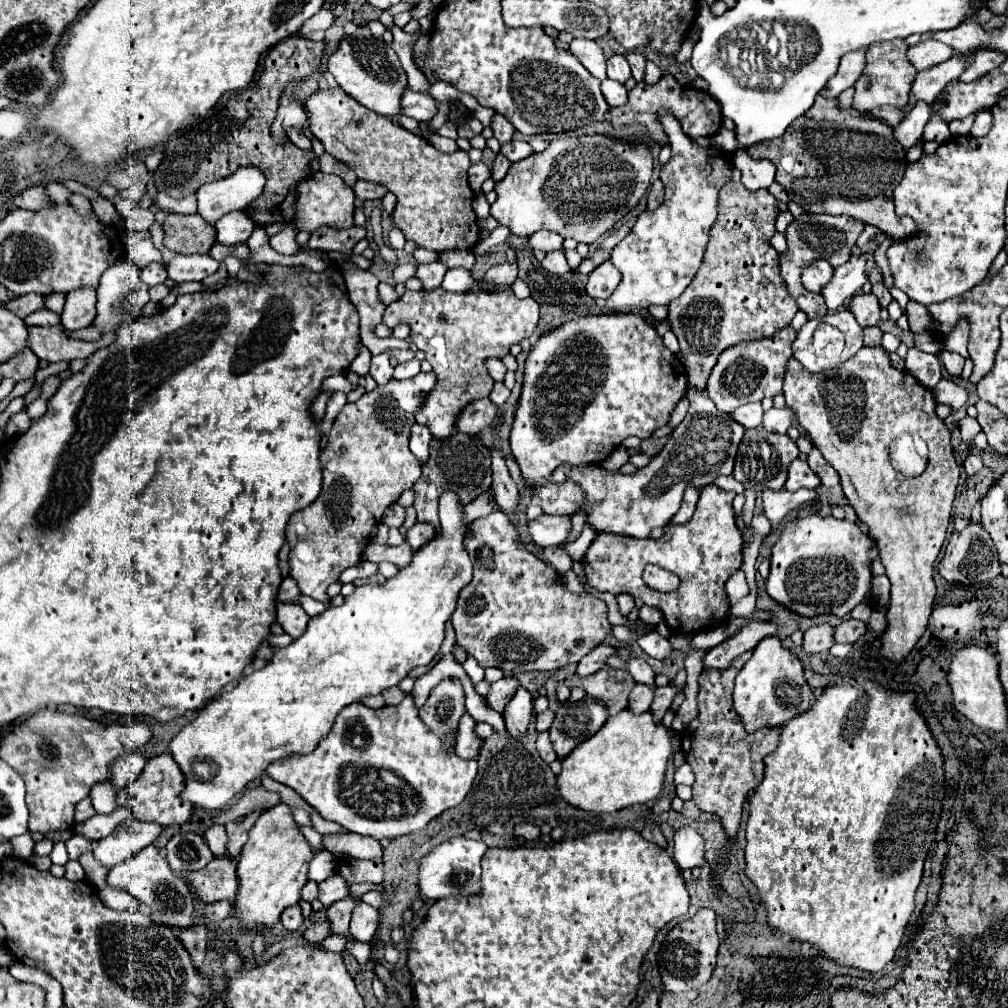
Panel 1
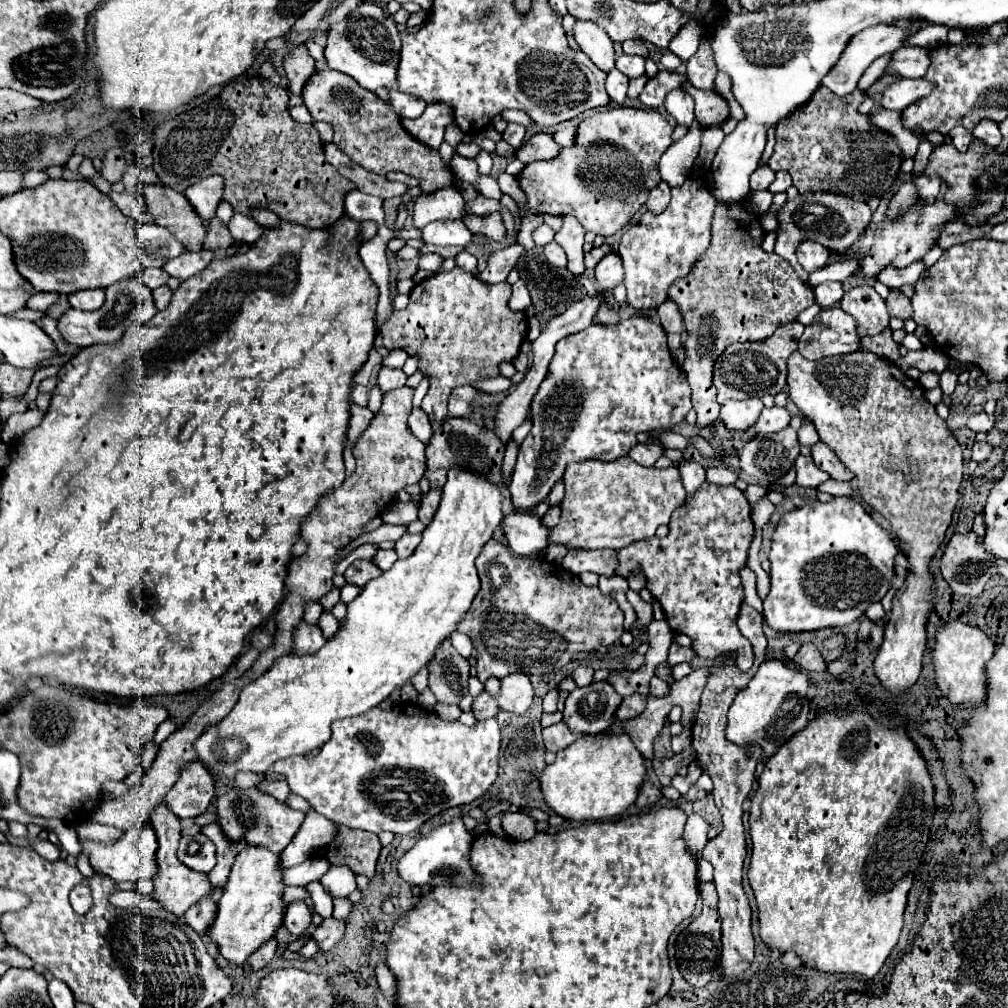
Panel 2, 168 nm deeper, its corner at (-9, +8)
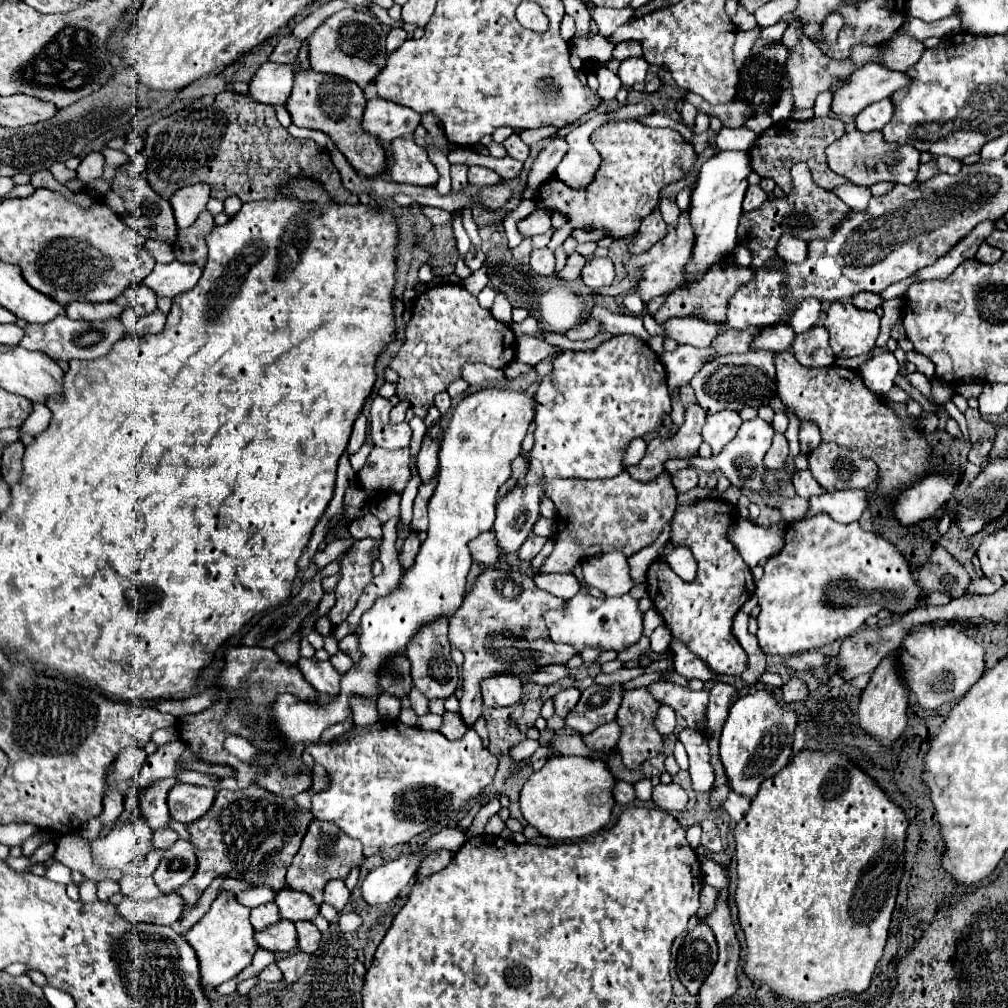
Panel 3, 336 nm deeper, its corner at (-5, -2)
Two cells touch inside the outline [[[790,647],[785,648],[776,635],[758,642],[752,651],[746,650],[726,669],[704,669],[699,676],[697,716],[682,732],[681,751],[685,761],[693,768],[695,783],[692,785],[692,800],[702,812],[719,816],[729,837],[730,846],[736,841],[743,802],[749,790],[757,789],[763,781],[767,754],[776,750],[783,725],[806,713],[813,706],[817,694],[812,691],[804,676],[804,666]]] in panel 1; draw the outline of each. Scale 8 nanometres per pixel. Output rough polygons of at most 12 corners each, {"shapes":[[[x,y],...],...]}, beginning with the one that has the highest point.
{"shapes":[[[776,635],[734,680],[747,733],[806,713],[817,694]],[[746,650],[699,676],[682,732],[692,800],[736,841],[783,725],[747,733],[733,708]]]}

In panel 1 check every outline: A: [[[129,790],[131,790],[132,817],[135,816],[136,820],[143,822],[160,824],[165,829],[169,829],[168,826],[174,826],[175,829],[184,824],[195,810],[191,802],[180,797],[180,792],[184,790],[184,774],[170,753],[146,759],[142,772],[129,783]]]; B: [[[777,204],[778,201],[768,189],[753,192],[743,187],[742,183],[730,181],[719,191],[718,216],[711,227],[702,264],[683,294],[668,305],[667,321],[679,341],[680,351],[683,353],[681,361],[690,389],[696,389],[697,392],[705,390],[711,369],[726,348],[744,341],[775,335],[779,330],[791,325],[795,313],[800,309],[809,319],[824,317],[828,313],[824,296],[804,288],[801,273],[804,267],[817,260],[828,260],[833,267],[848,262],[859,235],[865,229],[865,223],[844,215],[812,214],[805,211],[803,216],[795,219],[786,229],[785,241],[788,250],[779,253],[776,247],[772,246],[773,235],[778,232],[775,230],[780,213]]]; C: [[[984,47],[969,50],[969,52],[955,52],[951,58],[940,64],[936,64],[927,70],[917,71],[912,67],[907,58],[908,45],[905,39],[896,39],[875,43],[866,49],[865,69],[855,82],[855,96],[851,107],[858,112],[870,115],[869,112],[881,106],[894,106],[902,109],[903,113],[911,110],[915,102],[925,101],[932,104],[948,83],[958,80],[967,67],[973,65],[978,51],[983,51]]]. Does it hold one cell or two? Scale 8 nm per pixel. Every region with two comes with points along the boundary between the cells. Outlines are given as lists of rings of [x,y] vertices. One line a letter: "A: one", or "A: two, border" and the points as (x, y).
A: one
B: two, border (781, 253), (779, 273), (786, 284), (788, 293), (794, 299), (799, 309)
C: two, border (918, 71), (910, 85), (908, 92), (909, 101), (901, 108)

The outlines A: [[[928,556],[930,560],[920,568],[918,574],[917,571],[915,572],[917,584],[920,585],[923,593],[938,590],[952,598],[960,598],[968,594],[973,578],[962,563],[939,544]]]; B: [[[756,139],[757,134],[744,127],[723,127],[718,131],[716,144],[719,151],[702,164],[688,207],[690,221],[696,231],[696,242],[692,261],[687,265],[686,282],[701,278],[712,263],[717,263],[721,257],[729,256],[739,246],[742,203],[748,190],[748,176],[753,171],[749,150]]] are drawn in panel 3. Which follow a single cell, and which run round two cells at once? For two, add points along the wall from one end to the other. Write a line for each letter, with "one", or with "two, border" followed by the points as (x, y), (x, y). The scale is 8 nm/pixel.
A: one
B: two, border (719, 151), (728, 148), (739, 148), (748, 151)

